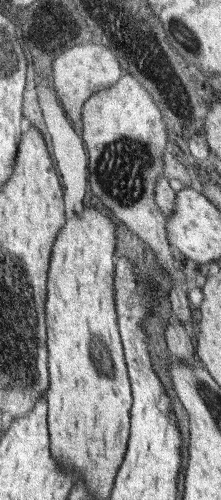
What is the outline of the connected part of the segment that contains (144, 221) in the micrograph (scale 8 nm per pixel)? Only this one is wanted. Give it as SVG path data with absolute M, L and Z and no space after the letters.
M124 75L114 86L91 95L83 105L81 138L88 154L87 177L96 196L118 220L135 235L146 241L154 251L162 269L172 273L174 285L170 289L170 305L173 315L190 329L191 310L186 297L184 275L174 267L170 245L166 241L166 219L155 199L156 183L164 171L162 151L166 149L168 135L162 119L162 111L154 103L152 95L132 75Z

